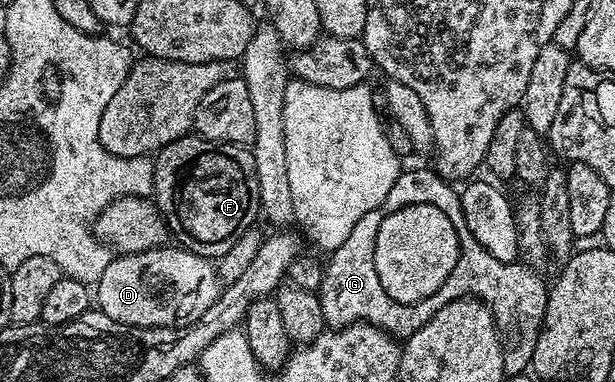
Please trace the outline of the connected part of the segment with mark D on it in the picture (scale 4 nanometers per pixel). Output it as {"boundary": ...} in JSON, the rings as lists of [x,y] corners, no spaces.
{"boundary":[[[160,247],[140,253],[125,253],[116,256],[113,267],[107,269],[105,275],[101,275],[93,293],[98,312],[109,315],[109,319],[117,323],[136,325],[142,329],[145,327],[175,327],[180,323],[193,322],[201,315],[205,315],[205,311],[213,307],[213,303],[219,298],[221,292],[221,282],[216,266],[208,258],[190,253],[188,249],[171,248]]]}

